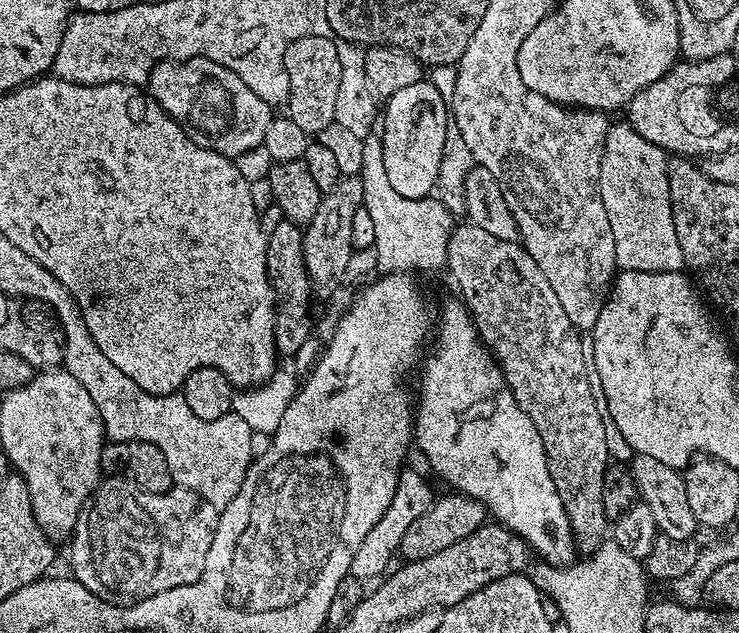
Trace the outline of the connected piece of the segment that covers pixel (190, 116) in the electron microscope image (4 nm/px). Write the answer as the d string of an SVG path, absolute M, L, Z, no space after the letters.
M210 58L163 60L152 67L146 85L148 95L166 110L202 148L213 148L218 154L240 158L261 147L266 138L266 126L274 118L273 105L262 102L238 74L210 62Z

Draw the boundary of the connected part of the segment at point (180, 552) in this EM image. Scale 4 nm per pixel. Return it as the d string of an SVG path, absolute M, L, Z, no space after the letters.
M123 478L105 479L92 493L70 537L71 575L98 598L113 602L144 600L159 592L193 584L202 578L202 570L206 570L206 554L210 554L210 542L214 542L219 521L220 512L210 502L185 488L174 486L169 492L150 494Z

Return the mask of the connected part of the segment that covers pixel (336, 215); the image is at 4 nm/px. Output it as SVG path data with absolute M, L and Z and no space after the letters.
M341 176L332 190L321 195L318 214L314 214L314 218L303 229L306 270L312 278L317 297L328 296L336 287L341 287L346 266L354 251L350 242L354 210L361 208L363 202L364 181L359 176Z

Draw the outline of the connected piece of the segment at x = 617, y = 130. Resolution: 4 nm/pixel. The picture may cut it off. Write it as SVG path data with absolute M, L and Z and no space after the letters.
M626 122L613 123L604 143L604 153L600 163L600 197L610 218L610 230L614 234L614 246L619 263L634 266L637 272L679 272L684 268L682 246L678 246L678 234L670 206L668 189L668 160L664 149L646 142Z

